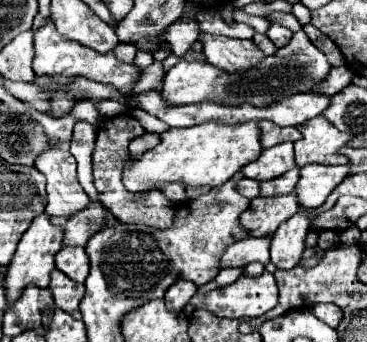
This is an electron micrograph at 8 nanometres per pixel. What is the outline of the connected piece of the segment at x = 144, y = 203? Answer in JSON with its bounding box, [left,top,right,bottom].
[93,115,177,229]

